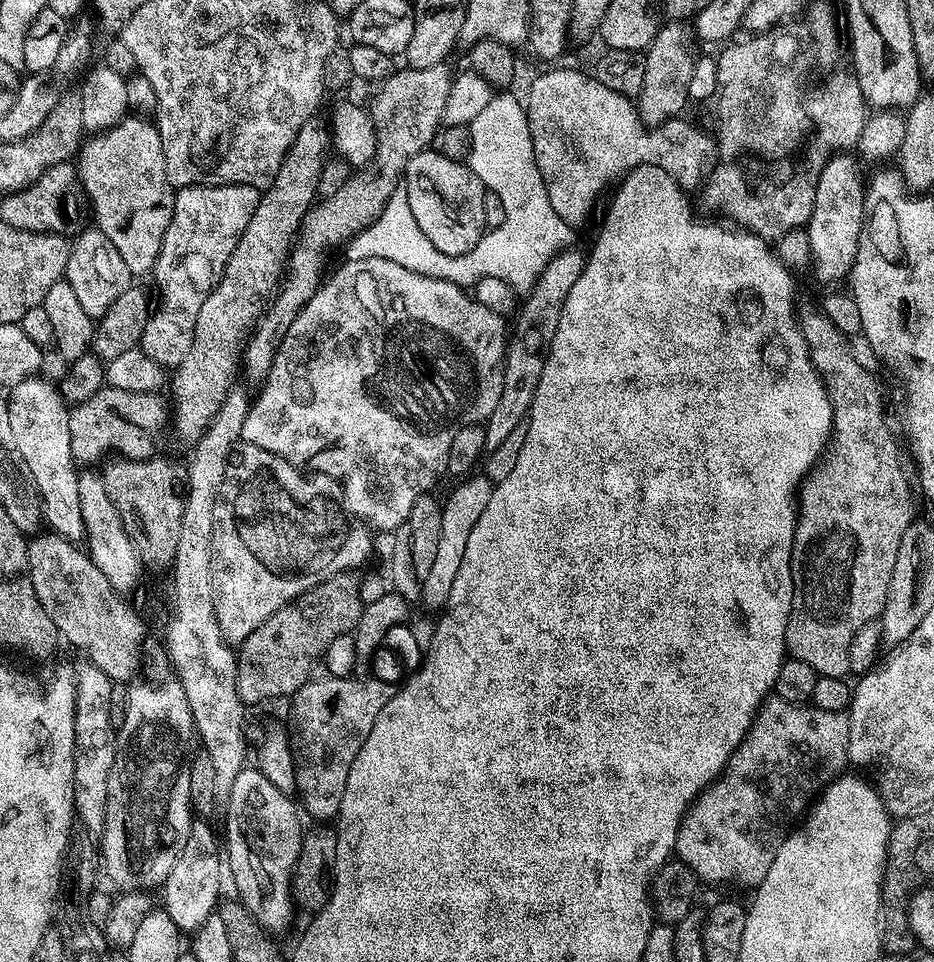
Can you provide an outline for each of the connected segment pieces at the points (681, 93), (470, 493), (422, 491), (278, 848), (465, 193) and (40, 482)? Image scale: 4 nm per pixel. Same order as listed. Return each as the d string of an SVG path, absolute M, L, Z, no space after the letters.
M680 18L669 19L669 24L661 23L656 29L656 37L643 53L646 62L646 79L638 97L638 109L641 119L648 126L666 123L672 117L679 117L683 108L690 104L688 91L690 77L694 75L694 66L698 59L696 52L697 37L691 23Z
M484 474L475 476L473 475L459 483L462 485L453 492L447 504L445 502L441 509L438 551L434 557L430 575L426 578L426 586L423 587L423 607L440 610L447 604L450 590L454 586L454 577L457 576L458 569L462 567L462 558L466 555L466 542L470 539L470 533L473 532L475 524L478 523L482 510L486 510L486 506L490 502L490 494L494 487L493 481Z
M386 258L348 260L333 274L330 282L325 281L317 289L294 322L290 322L290 330L286 330L274 354L268 376L262 382L261 388L264 389L249 407L246 422L242 422L240 439L243 443L253 444L270 454L286 458L286 462L295 468L307 469L309 473L323 474L338 481L343 503L353 516L363 520L369 529L377 533L395 533L396 528L406 522L414 502L418 502L420 496L429 495L433 491L431 488L440 479L445 479L450 442L454 442L454 434L471 424L483 424L490 418L490 414L494 414L494 406L498 406L498 398L502 398L502 390L505 388L504 359L508 355L510 328L504 323L505 317L499 316L494 310L486 310L486 306L482 306L456 284L414 274L414 270L406 270L406 266L398 266L398 262L390 262Z
M245 766L243 770L238 774L238 778L234 778L234 786L226 794L226 800L228 800L228 850L226 846L226 868L232 871L232 880L236 883L235 895L238 897L240 903L245 904L248 909L254 914L254 918L258 923L263 926L265 930L269 933L277 934L289 927L292 922L294 913L294 901L292 899L292 868L298 862L298 854L300 853L300 847L302 846L302 838L304 837L304 832L302 827L300 828L300 816L301 813L298 811L296 813L296 808L292 805L294 802L292 796L287 796L282 794L282 790L278 790L278 786L273 786L270 783L270 778L266 778L259 770L252 766Z
M431 150L419 152L406 166L402 177L402 186L408 195L408 205L414 214L414 222L422 226L422 234L442 250L447 256L461 256L470 250L483 238L486 231L484 227L484 215L482 214L482 202L486 185L468 169L467 163L450 158L442 158L442 154Z
M33 378L11 389L8 400L10 439L39 495L42 516L47 527L68 541L80 542L86 535L82 502L78 498L80 472L72 454L68 421L70 412L60 397L59 387L44 379Z

